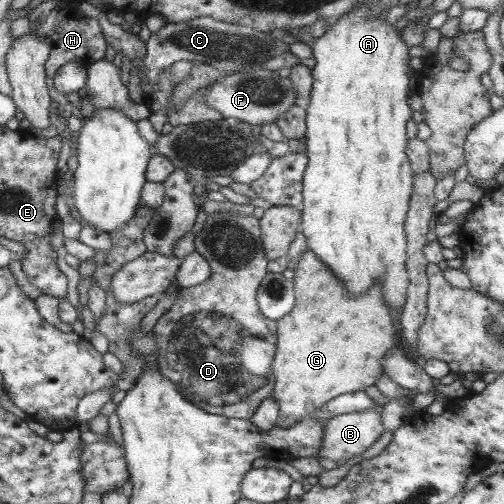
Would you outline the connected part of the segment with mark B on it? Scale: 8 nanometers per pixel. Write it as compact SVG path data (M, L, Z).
M374 403L369 409L339 414L327 420L318 459L342 462L363 454L385 432L382 409L382 405Z

